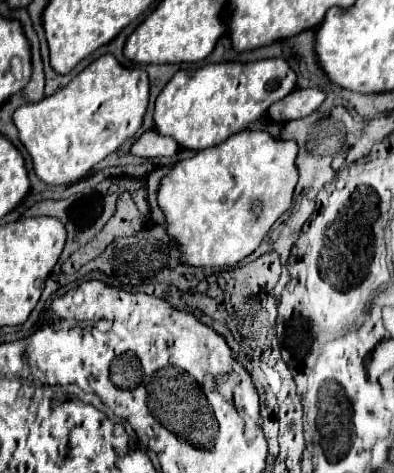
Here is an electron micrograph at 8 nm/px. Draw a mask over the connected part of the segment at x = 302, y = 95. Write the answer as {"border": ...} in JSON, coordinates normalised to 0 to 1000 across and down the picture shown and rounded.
{"border":[[[746,188],[731,197],[721,209],[695,218],[680,230],[680,247],[695,260],[721,260],[721,256],[746,256],[787,243],[802,235],[822,214],[822,197],[812,188]]]}

